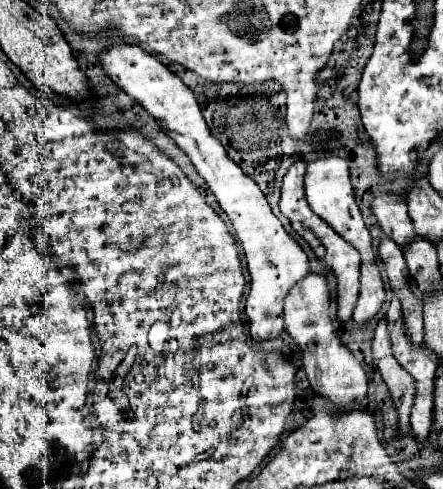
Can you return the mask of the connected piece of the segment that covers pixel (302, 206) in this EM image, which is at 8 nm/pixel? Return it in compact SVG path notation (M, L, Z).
M296 160L290 170L284 176L282 182L282 198L280 198L280 212L290 220L292 230L296 234L300 234L310 248L314 250L314 254L326 262L326 266L336 274L338 280L338 318L342 322L348 322L352 318L352 310L354 304L358 300L358 280L360 280L360 254L356 252L356 248L352 248L342 236L338 236L328 224L324 224L324 220L320 220L320 216L316 216L312 212L312 208L306 202L304 196L304 172L306 172L306 162L304 160Z

